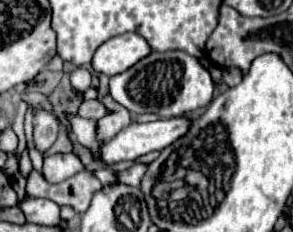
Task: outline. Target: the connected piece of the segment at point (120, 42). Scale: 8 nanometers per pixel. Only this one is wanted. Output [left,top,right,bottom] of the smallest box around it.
[92,34,150,76]

